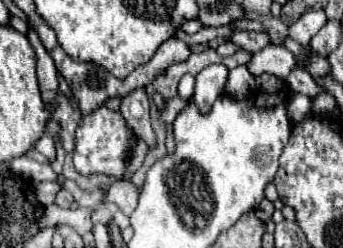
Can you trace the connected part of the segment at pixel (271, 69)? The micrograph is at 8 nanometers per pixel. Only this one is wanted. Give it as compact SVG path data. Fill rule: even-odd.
M270 45L264 47L262 51L254 53L250 57L250 61L246 63L248 71L258 77L262 73L270 73L276 75L280 79L286 79L286 75L292 71L292 67L296 67L298 61L296 57L284 47L284 45Z

